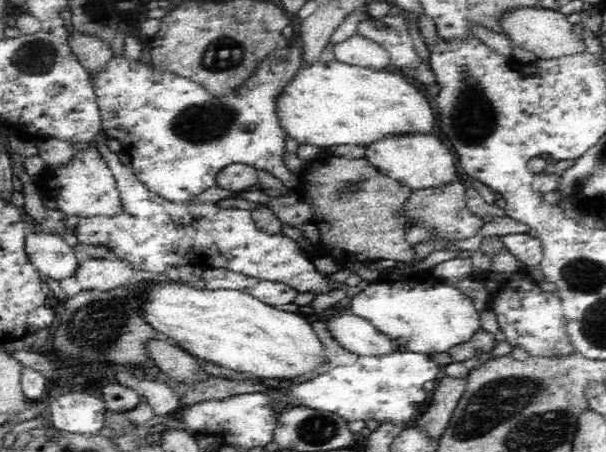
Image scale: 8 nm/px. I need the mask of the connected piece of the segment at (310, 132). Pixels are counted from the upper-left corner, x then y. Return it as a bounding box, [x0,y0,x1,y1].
[274,59,436,148]

